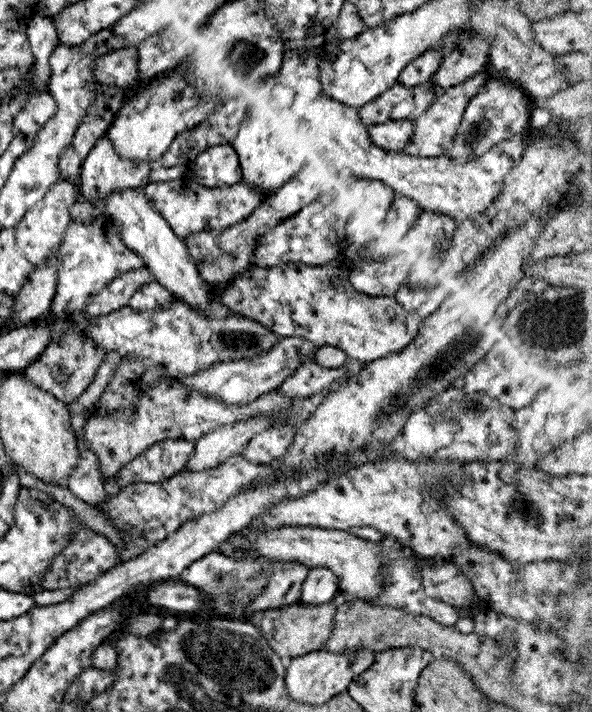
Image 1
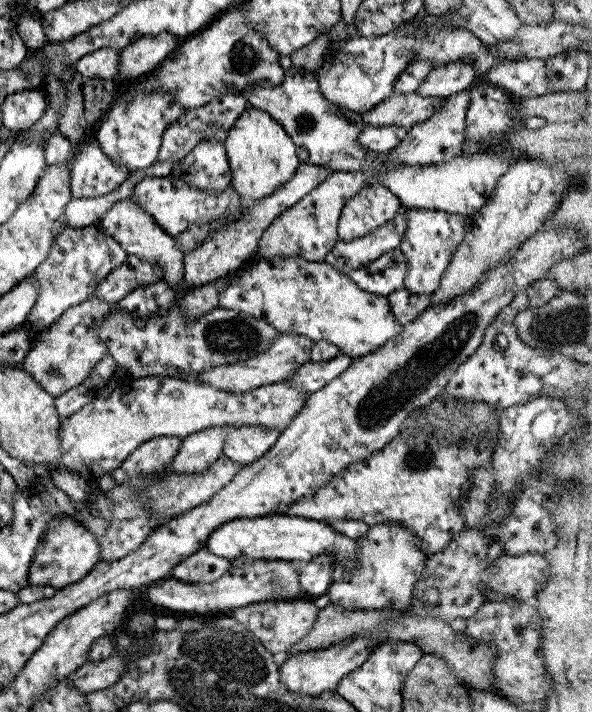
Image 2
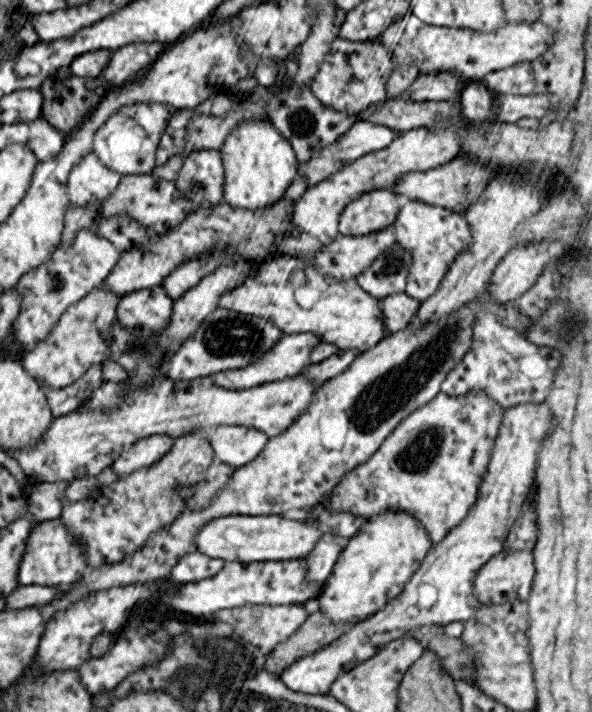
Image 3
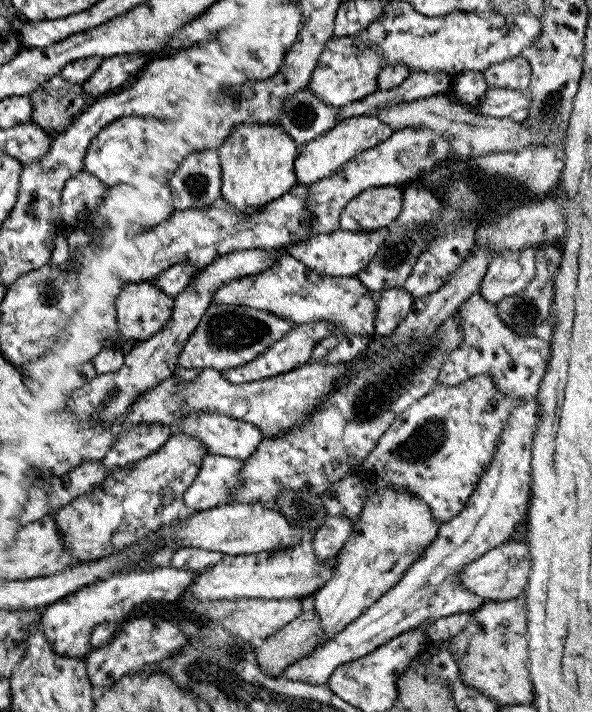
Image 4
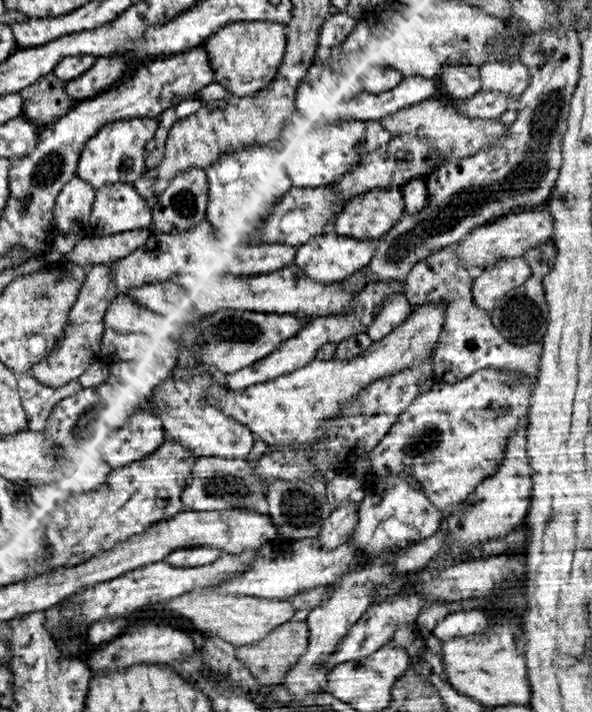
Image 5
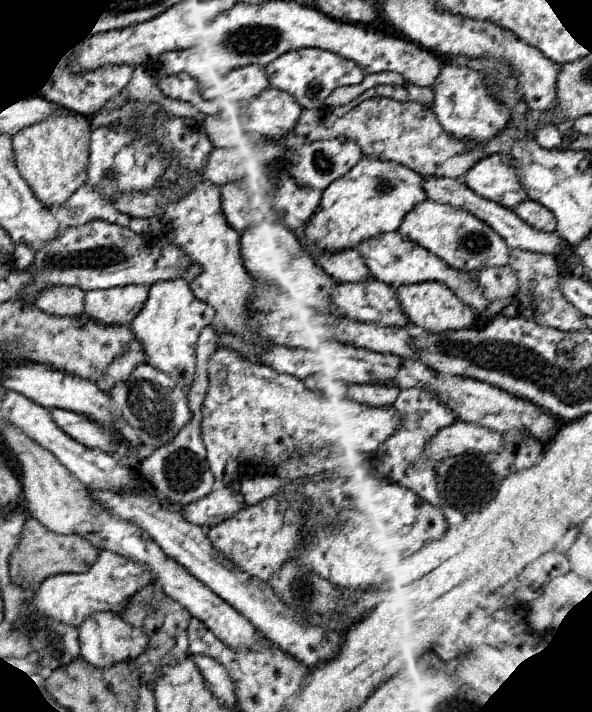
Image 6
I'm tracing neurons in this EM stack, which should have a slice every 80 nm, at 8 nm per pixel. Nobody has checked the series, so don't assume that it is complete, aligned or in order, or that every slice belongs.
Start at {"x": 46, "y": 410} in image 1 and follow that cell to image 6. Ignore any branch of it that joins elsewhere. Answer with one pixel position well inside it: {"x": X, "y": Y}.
{"x": 50, "y": 155}

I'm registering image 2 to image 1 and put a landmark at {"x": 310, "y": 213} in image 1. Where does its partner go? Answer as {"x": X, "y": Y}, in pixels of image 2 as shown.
{"x": 305, "y": 209}

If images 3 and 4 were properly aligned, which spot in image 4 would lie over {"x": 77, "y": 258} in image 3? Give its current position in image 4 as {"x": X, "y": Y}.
{"x": 75, "y": 266}

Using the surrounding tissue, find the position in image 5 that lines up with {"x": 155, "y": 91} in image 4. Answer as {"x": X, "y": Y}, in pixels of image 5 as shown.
{"x": 153, "y": 90}

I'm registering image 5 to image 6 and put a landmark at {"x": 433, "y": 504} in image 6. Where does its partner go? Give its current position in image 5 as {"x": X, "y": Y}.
{"x": 508, "y": 360}

